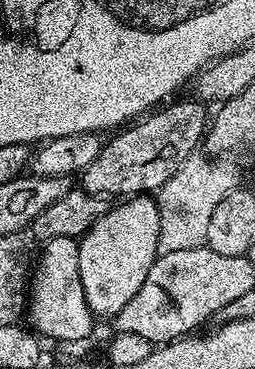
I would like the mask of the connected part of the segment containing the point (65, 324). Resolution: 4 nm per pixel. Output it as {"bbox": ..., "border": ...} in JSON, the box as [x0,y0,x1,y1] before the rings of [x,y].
{"bbox":[28,237,96,343],"border":[[[52,237],[41,244],[30,280],[28,320],[31,323],[29,326],[43,340],[59,339],[62,343],[78,343],[94,331],[96,316],[90,310],[84,281],[80,277],[78,245],[79,240],[72,237]]]}

